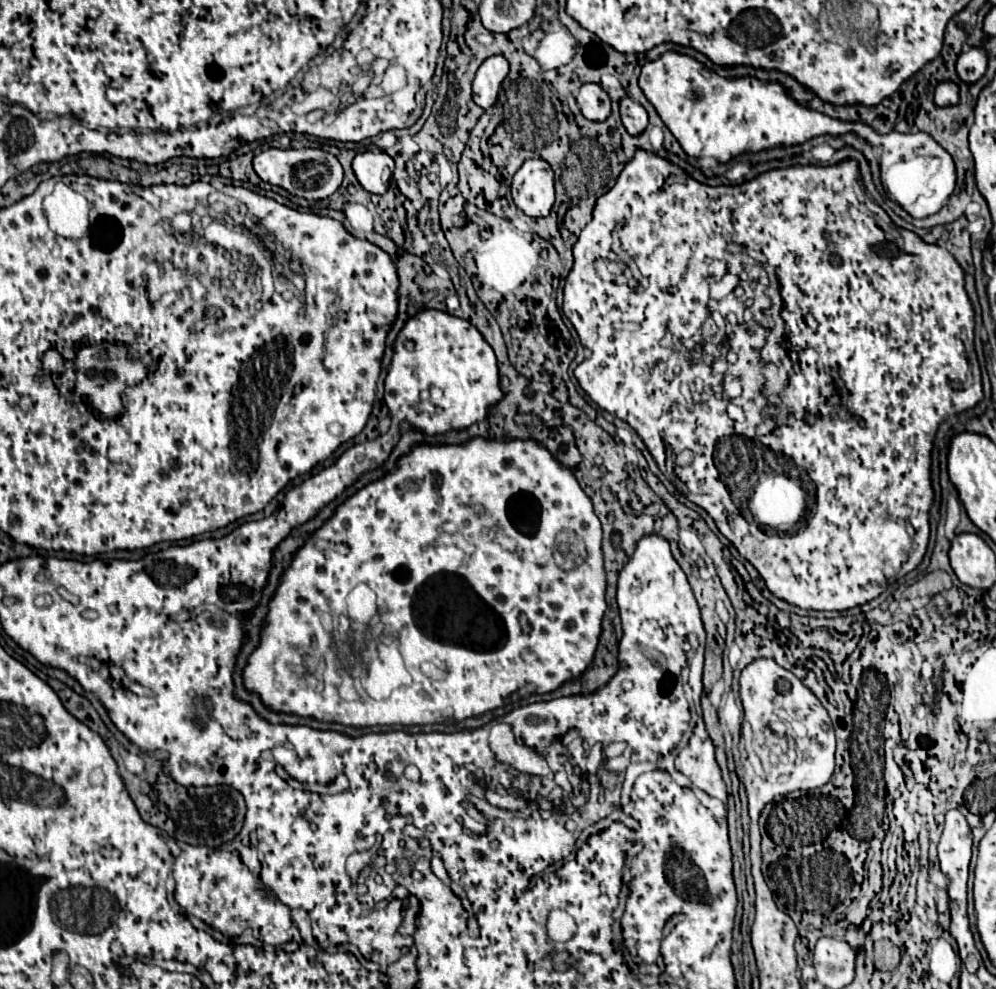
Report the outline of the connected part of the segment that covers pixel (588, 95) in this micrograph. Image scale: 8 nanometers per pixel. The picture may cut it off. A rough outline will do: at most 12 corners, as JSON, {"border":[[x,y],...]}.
{"border":[[595,83],[581,87],[577,103],[591,121],[611,115],[611,99]]}

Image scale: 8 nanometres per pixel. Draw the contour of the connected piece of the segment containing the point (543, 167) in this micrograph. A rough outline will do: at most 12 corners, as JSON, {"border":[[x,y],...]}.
{"border":[[529,159],[513,177],[511,197],[529,217],[555,203],[553,171]]}

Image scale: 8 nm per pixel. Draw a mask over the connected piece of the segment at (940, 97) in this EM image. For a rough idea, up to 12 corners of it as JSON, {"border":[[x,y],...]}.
{"border":[[939,83],[935,103],[949,107],[959,103],[959,87],[955,83]]}

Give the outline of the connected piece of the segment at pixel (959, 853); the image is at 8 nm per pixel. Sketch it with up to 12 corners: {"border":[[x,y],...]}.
{"border":[[947,811],[939,851],[951,877],[951,935],[961,959],[977,955],[967,917],[967,879],[973,855],[969,823]]}

